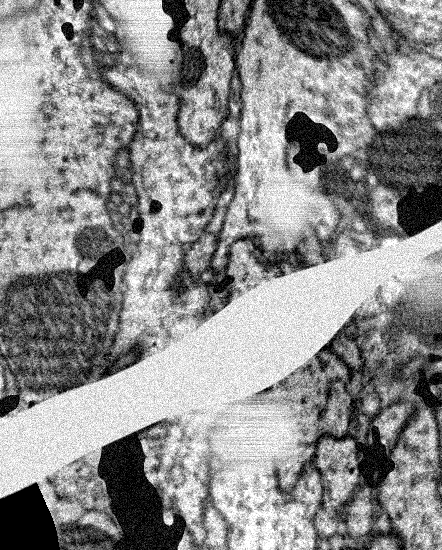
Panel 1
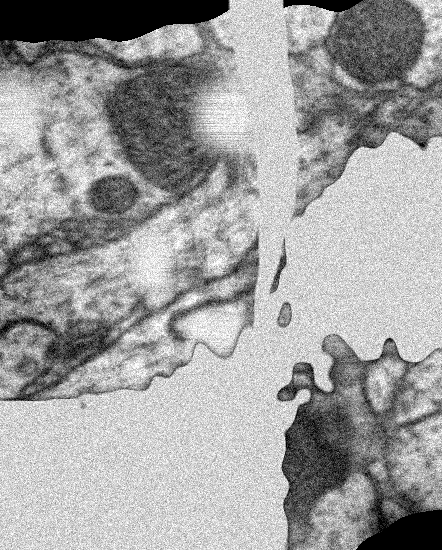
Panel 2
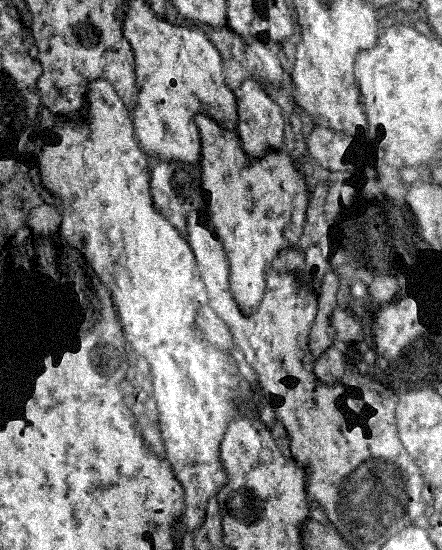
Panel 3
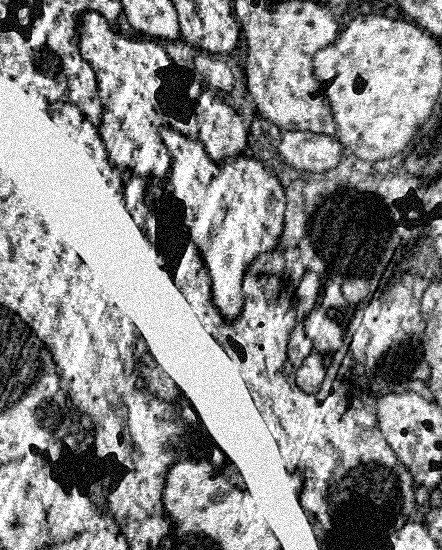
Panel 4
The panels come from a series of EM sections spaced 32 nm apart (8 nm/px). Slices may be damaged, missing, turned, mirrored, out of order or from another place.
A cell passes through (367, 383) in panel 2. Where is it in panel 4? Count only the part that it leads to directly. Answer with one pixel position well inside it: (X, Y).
(305, 151)

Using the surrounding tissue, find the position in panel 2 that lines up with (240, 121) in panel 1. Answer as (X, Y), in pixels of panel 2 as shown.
(60, 380)

